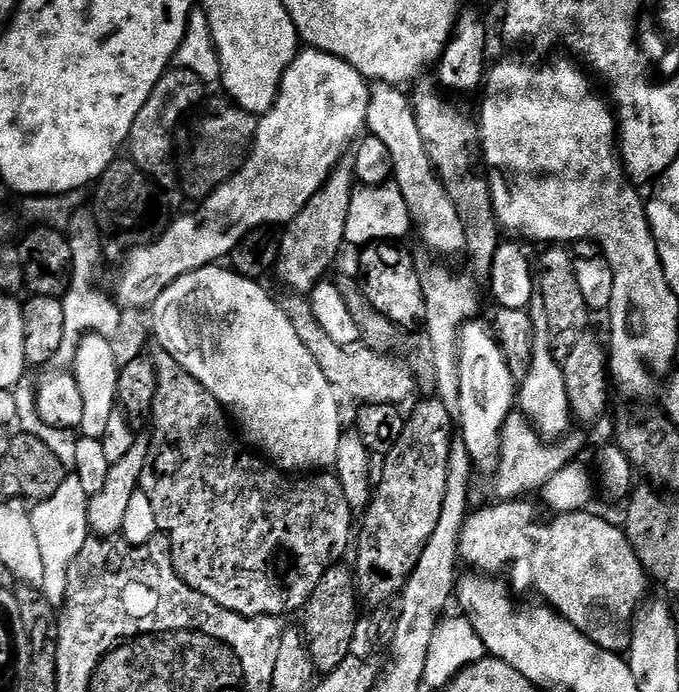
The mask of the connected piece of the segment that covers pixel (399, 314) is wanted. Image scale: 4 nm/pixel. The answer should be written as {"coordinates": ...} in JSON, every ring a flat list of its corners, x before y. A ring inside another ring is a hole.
{"coordinates":[[377,242,367,245,360,256,360,272,362,287,366,298,378,310,378,314,386,314,390,322,394,322,400,328,416,330,424,323,426,314,427,295,424,290,424,280,412,261,408,252,400,249,396,242],[364,275,364,276,363,276]]}

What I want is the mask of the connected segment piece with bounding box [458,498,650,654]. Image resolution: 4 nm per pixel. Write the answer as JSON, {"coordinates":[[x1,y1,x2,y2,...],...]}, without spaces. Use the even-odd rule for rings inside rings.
{"coordinates":[[524,498,515,500,505,500,503,502,495,502,489,508,480,508,471,513,464,522,464,529,460,532,460,550,459,559,469,564,469,569,475,570,480,574,496,574,492,572,504,572,507,568,512,568,512,580,520,588,528,588,532,584,532,588,541,596,543,603,547,607,557,611,561,616,565,616,571,624,579,630,586,638,590,638,590,642,594,642,598,646,602,646,602,650,610,650,611,652,620,654,627,649,632,642,632,623,638,609,645,603,644,595,648,592,649,577,646,575,643,566,638,562,638,558,634,554,634,550,628,541,628,535,625,534,623,527,619,523,611,524,608,520,603,520,600,516,595,516,592,510,581,510,578,512,566,512,563,514,553,515,553,520,548,520,543,524,540,516,536,513,535,508,527,504,529,501]]}

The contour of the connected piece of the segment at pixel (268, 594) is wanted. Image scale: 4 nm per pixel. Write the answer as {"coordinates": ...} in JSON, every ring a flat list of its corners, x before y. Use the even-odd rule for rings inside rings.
{"coordinates":[[157,351,155,355,154,363,156,365,156,377,158,378,158,390,154,396,154,406,152,407,151,423,154,427,151,429,153,432,152,436,150,435,150,447,146,466,142,470,139,491,144,492,146,498,150,498,150,506,154,506,156,527,168,538,168,545,172,547,172,561,176,567,176,572,182,578,182,582,186,582,186,586,190,586,198,594,210,598,210,602,214,602,231,612,237,612,240,616,276,614,279,613,278,610,283,604,288,608,303,609,308,602,308,595,316,589,317,577,315,575,307,576,304,572,295,572,292,568,272,567,275,566,276,559,279,556,286,555,287,552,304,552,304,556,308,560,318,559,320,552,337,552,340,556,344,556,348,552,349,555,348,524,344,520,348,520,354,515,354,509,352,503,346,498,344,487,340,485,340,481,335,475,312,474,307,478,293,478,289,473,273,466,267,459,261,458,251,451,248,451,249,453,240,452,240,444,236,441,237,433,235,431,232,433,228,429,230,420,226,415,226,409,214,398,214,394,206,391,202,382,193,378,185,368,178,366,178,362,174,362,174,358,170,358,170,354]]}

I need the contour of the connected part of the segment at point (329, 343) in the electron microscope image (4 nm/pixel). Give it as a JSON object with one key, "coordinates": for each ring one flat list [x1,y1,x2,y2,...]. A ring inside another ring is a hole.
{"coordinates":[[288,294,285,300,279,301,279,306,290,318,290,326,294,326,298,338,302,338,302,346,314,354,314,362,318,362,318,370,326,374,326,378,332,383,337,393,349,396,352,400,360,400,361,405,365,404,395,404,404,406,404,403,412,396,412,391,417,391,418,385,412,376,408,365,401,362,397,357,383,356,374,350,363,346,343,348,322,330,318,318,314,318,312,301,304,294]]}

